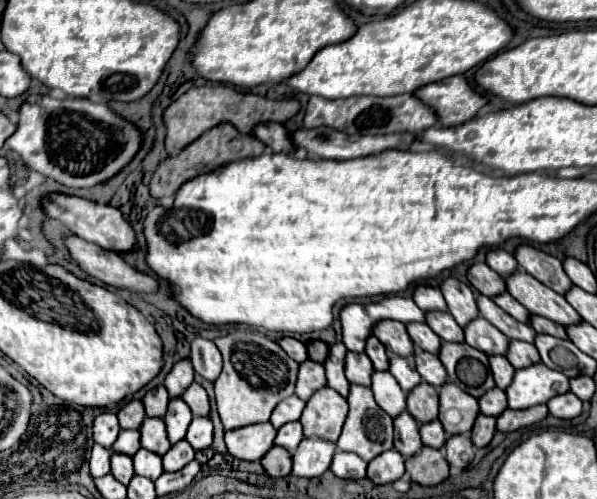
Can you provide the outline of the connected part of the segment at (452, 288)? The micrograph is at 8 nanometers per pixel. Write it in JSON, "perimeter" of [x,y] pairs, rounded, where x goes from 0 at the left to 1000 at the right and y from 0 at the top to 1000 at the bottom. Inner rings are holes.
{"perimeter":[[[747,557],[740,565],[737,581],[750,609],[750,625],[760,633],[760,641],[771,653],[781,653],[787,641],[794,641],[801,633],[797,601],[794,601],[794,589],[784,569],[777,569],[764,557]]]}

